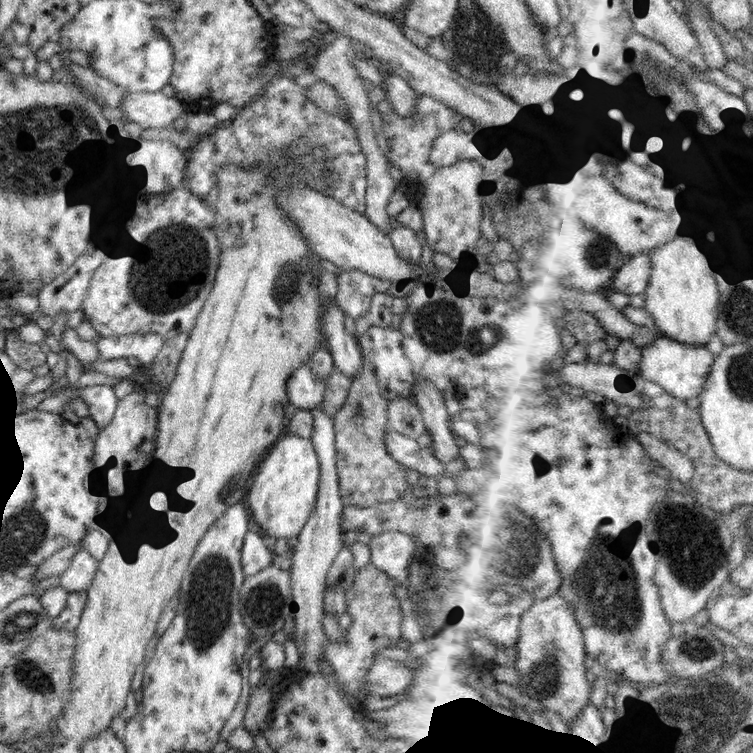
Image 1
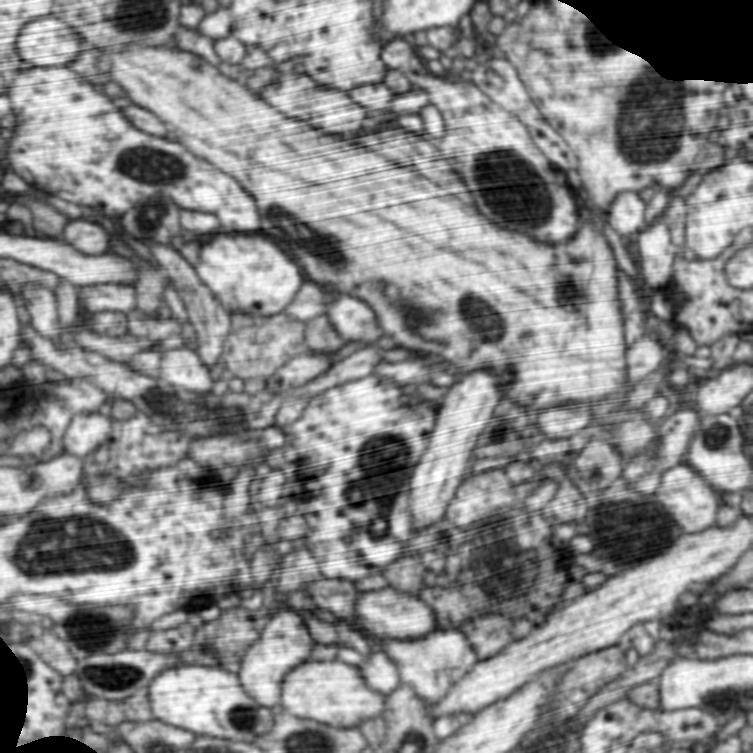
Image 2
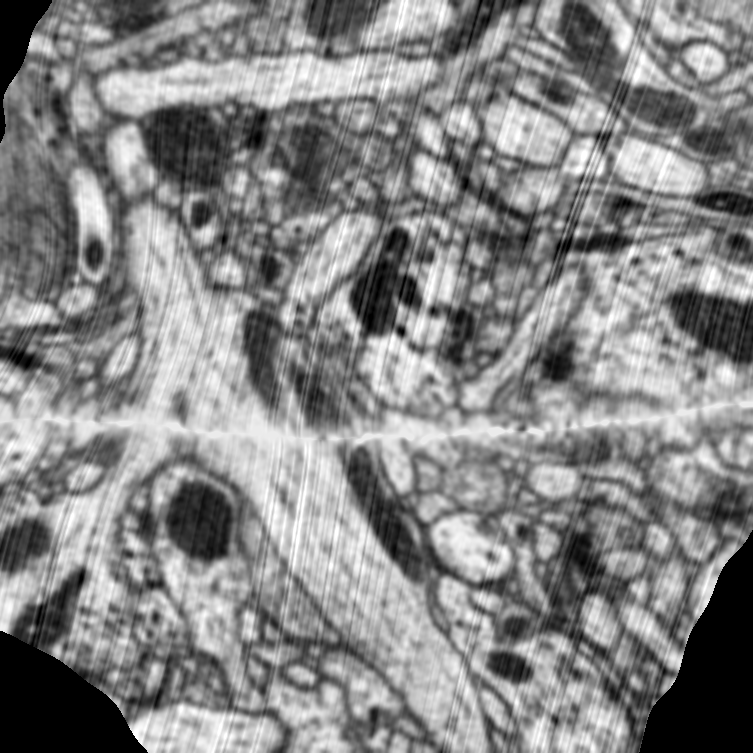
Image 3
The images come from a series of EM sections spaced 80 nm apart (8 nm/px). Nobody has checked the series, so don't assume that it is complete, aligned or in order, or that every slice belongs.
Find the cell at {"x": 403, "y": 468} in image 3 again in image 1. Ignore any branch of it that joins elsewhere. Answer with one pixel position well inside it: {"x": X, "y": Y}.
{"x": 305, "y": 386}

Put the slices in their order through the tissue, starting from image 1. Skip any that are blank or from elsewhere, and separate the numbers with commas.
1, 2, 3

